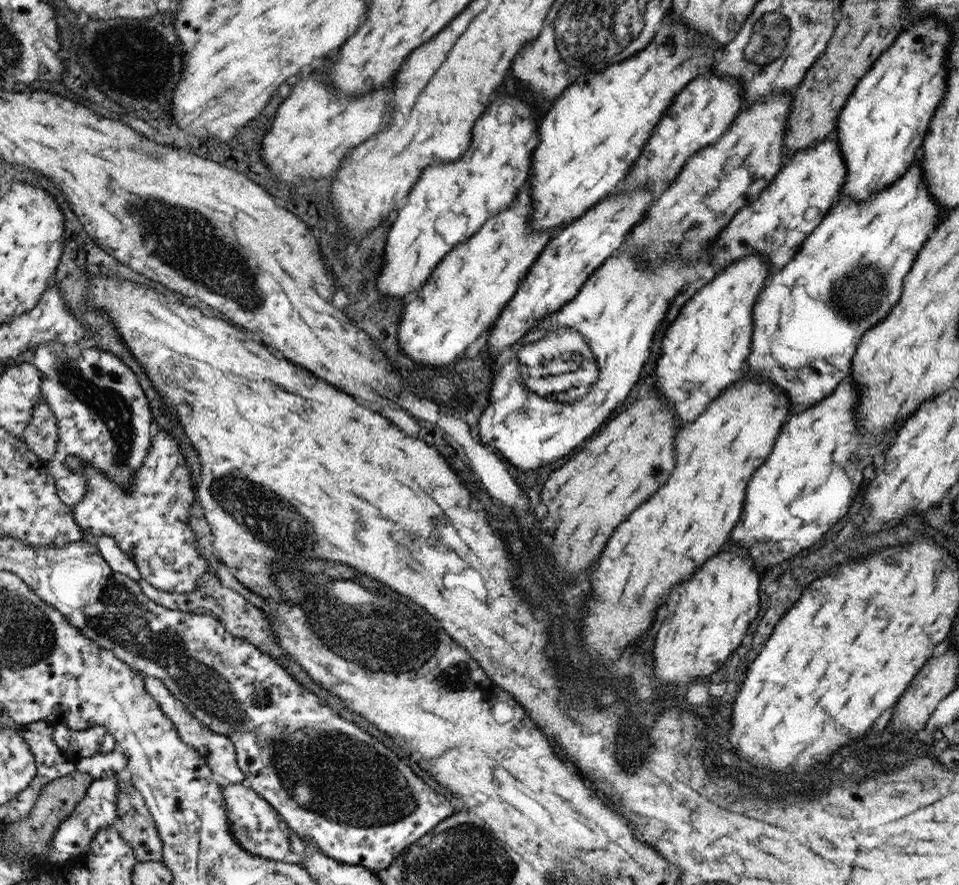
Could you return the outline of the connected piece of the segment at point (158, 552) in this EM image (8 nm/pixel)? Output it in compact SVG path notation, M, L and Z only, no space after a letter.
M159 428L154 436L154 447L150 447L149 458L145 464L134 474L134 480L128 485L114 483L106 472L86 463L81 457L70 455L66 458L66 465L74 472L82 472L89 481L89 490L84 499L73 508L77 523L81 525L86 540L97 540L101 536L112 536L116 539L118 547L132 555L134 564L140 571L140 576L154 588L169 593L184 593L197 591L197 582L210 573L210 563L196 545L196 533L190 527L190 510L197 501L197 486L192 480L192 469L188 465L186 455L180 449L180 443L166 430Z

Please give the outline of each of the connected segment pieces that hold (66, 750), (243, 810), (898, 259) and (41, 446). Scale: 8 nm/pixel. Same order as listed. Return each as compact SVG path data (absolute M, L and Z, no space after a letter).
M63 724L53 726L54 744L68 762L78 764L79 759L90 758L100 752L110 752L116 746L115 738L106 727L97 726L88 730L76 730Z
M221 783L221 786L222 792L225 793L226 811L229 812L230 829L245 850L255 856L274 861L283 861L292 855L289 829L282 823L284 820L274 812L265 797L261 797L254 789L244 787L242 784Z
M922 148L916 152L916 158L911 166L906 170L906 173L894 183L872 193L868 199L850 199L850 197L842 197L829 210L824 220L804 239L798 252L795 252L794 258L786 263L780 271L772 274L770 281L760 296L756 300L753 312L754 330L752 330L752 344L750 346L750 354L747 358L746 374L751 372L753 376L759 374L761 382L773 382L783 389L783 392L788 392L789 398L794 404L794 412L799 413L802 410L812 407L812 405L827 398L834 390L843 383L850 380L852 362L856 349L859 347L862 335L869 331L870 328L875 328L876 324L882 322L884 318L888 317L892 308L898 304L900 296L902 296L902 284L906 274L910 272L912 264L920 249L925 245L929 236L934 232L934 229L939 225L938 216L940 216L940 207L934 199L934 195L928 189L928 183L924 181L924 173L920 165L920 158L922 158Z
M46 402L35 406L33 420L20 438L26 441L42 461L48 462L57 454L60 444L57 417Z

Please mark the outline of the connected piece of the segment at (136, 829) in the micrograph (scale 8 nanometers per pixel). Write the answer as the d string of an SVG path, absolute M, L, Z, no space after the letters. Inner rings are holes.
M137 809L126 813L126 818L118 820L118 830L126 842L132 846L138 862L162 863L165 860L165 844L161 840L157 823L148 814Z

